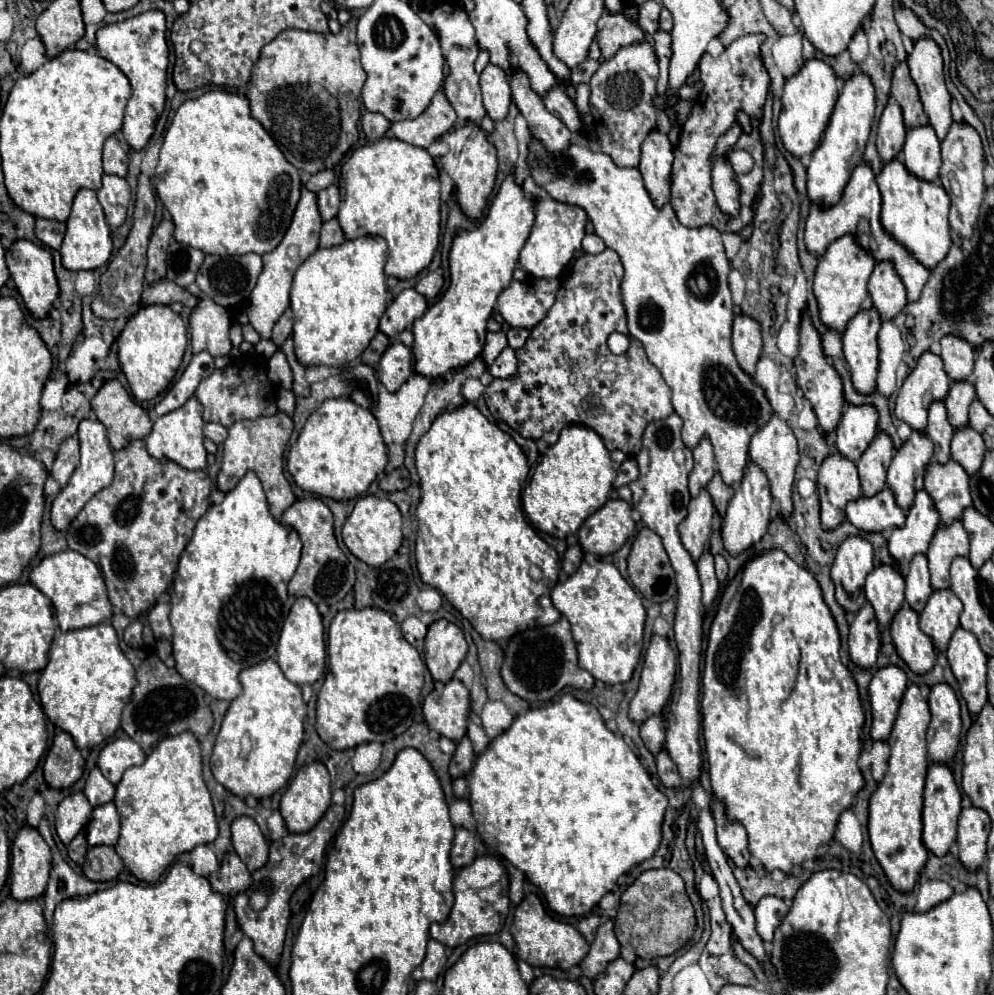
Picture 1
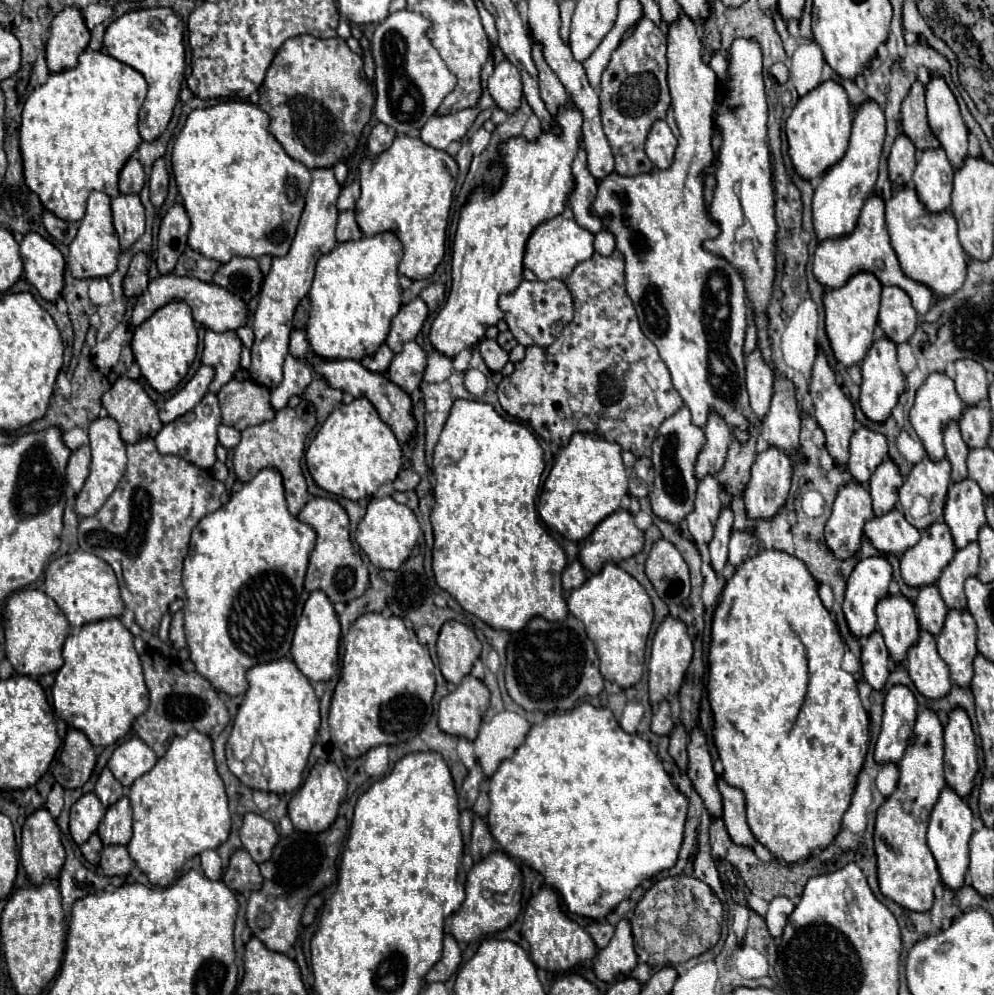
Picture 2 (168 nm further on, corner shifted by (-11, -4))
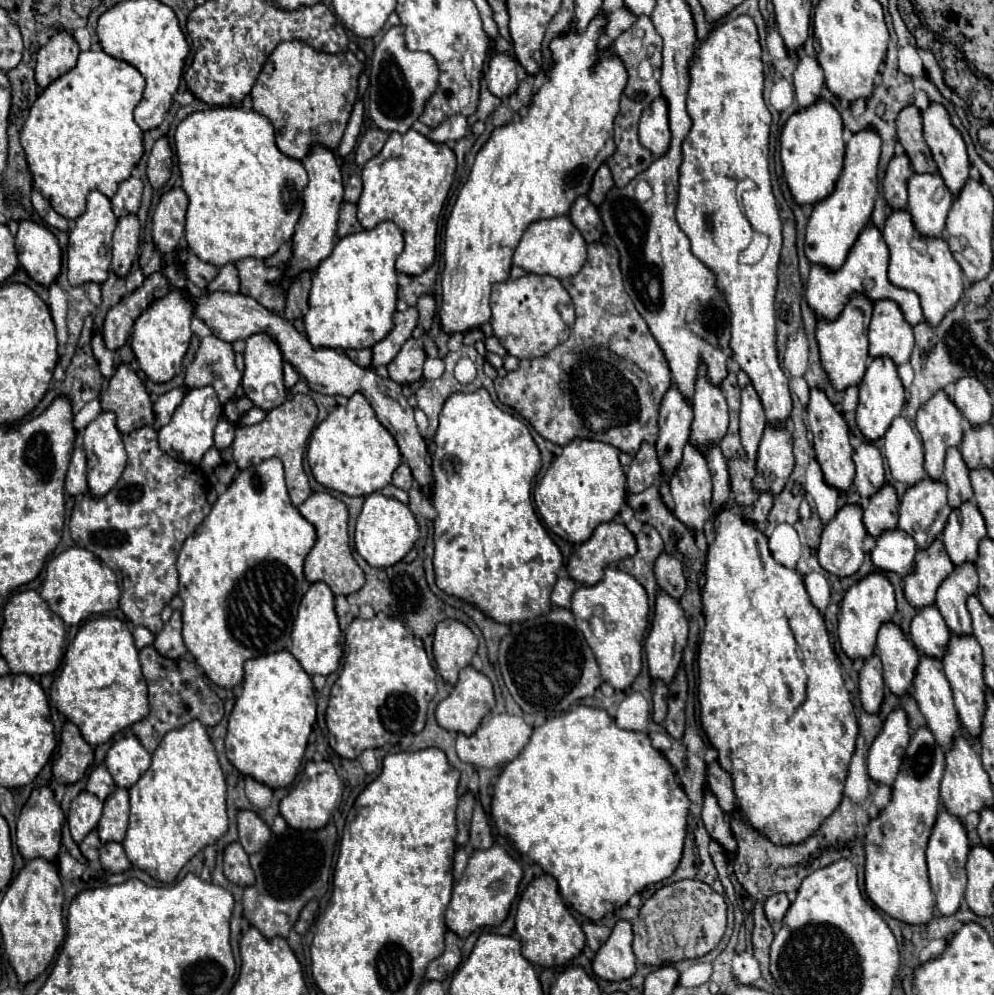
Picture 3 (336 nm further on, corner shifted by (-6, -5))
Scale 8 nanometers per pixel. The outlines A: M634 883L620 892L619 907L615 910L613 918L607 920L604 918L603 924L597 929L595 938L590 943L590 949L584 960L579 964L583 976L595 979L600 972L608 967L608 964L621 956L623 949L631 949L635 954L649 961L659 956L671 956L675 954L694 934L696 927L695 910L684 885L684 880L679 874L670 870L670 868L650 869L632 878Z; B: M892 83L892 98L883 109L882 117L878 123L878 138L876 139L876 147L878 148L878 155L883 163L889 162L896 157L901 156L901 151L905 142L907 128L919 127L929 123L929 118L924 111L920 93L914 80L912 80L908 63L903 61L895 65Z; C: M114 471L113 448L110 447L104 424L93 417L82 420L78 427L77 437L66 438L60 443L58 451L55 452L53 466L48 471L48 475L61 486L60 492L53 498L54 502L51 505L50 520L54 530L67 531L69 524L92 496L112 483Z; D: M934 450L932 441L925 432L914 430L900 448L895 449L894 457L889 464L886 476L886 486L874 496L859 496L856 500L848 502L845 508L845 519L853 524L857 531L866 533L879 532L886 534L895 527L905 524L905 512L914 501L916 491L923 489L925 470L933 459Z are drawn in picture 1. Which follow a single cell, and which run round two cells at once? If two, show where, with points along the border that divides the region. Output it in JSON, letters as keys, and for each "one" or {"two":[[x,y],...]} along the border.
{"A":{"two":[[613,917],[614,935],[622,949]]},"B":{"two":[[894,98],[901,108],[903,123],[907,127]]},"C":{"two":[[77,437],[79,459],[68,481],[61,487]]},"D":{"two":[[887,485],[895,499],[895,503],[904,512]]}}

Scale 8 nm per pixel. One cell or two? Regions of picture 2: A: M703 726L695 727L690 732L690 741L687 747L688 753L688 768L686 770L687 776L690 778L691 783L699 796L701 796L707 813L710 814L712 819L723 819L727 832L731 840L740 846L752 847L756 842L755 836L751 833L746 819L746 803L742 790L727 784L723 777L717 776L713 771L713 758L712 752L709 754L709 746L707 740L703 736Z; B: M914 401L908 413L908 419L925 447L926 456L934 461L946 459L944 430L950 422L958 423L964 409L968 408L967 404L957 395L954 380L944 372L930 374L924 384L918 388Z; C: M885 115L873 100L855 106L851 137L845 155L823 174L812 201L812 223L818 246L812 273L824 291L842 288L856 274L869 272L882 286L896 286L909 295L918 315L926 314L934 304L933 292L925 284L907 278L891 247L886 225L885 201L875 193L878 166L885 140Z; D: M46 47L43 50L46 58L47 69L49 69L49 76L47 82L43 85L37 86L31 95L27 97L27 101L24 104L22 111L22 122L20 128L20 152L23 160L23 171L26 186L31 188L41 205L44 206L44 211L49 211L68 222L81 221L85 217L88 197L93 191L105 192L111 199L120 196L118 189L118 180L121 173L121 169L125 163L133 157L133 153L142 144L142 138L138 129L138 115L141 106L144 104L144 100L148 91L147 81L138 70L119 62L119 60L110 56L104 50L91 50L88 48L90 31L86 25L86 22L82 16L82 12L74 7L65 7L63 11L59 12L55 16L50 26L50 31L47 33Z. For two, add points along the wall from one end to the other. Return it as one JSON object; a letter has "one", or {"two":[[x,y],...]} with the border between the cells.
{"A":{"two":[[718,776],[716,778],[716,785],[721,797],[722,818]]},"B":"one","C":{"two":[[874,193],[862,205],[856,224],[850,233],[840,237],[824,239],[818,243]]},"D":{"two":[[88,48],[78,56],[77,62],[73,67],[50,74]]}}

